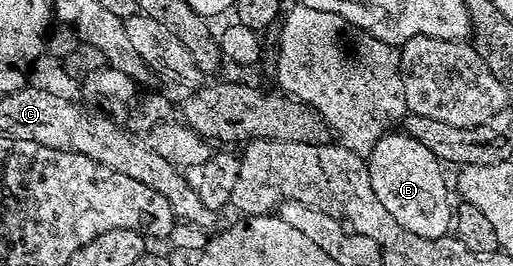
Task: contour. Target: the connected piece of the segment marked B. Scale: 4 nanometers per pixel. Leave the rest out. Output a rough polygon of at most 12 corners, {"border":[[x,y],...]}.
{"border":[[402,130],[366,157],[381,206],[421,238],[448,235],[444,165]]}

